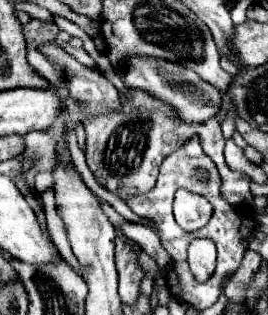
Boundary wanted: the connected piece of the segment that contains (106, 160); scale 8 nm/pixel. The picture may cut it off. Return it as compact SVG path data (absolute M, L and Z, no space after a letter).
M128 88L126 92L120 92L118 110L110 110L106 116L90 116L86 118L84 126L86 126L86 162L90 170L96 174L96 180L108 190L116 192L118 196L148 192L158 176L160 162L178 146L182 146L188 138L198 136L204 152L214 160L220 170L220 176L224 180L222 196L228 198L232 204L252 202L250 176L232 170L224 160L224 136L222 132L216 132L216 118L210 118L200 124L186 122L178 116L178 112L170 104L154 98L144 90Z

